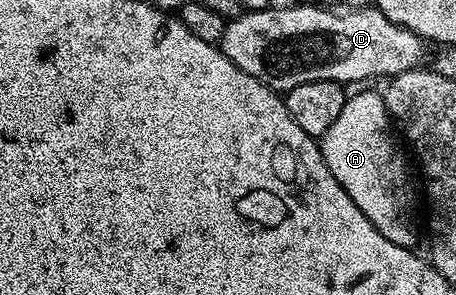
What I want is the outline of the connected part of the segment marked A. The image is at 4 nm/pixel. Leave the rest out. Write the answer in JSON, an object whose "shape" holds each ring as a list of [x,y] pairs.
{"shape":[[[374,91],[351,94],[340,117],[332,121],[328,133],[320,136],[322,156],[332,169],[332,177],[340,181],[344,193],[356,201],[360,213],[376,225],[388,241],[401,247],[417,248],[418,227],[414,224],[414,179],[406,155],[390,136],[392,120],[386,111],[386,101]]]}

